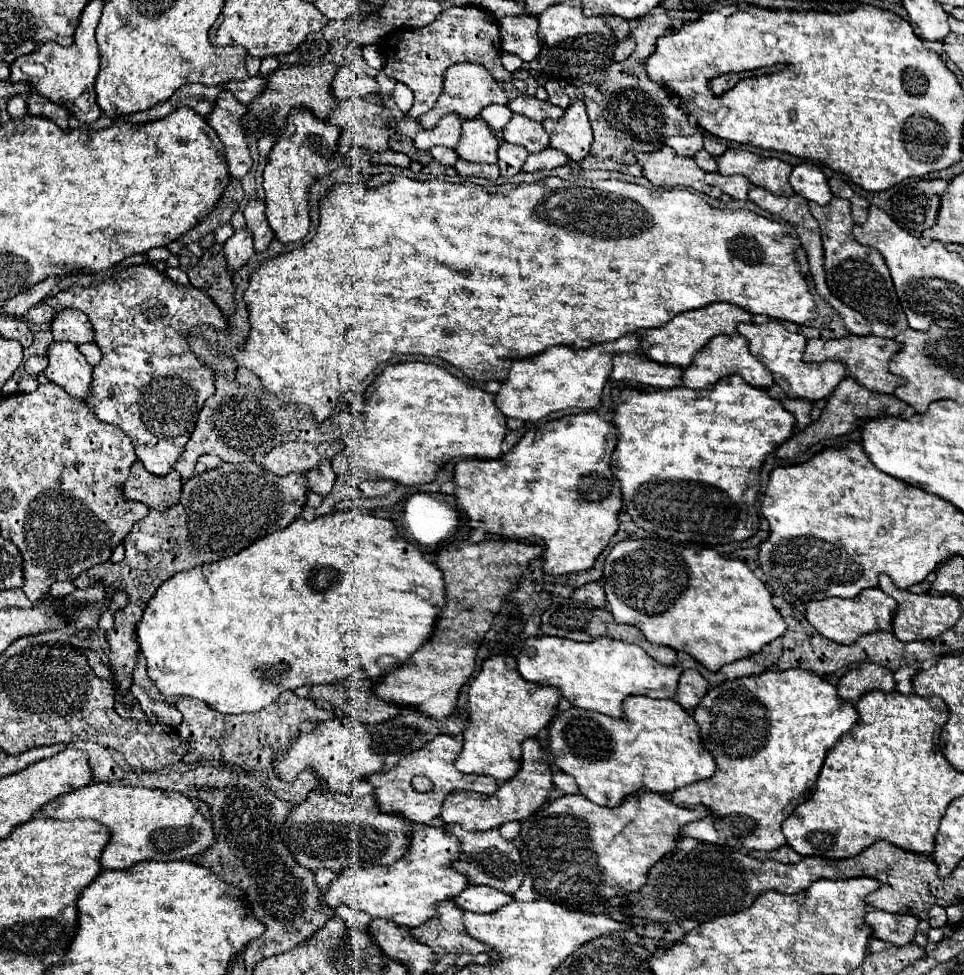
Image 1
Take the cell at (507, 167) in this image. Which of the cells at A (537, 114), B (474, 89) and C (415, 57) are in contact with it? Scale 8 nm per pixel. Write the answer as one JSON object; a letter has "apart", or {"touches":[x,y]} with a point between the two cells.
{"A":"apart","B":"apart","C":"apart"}

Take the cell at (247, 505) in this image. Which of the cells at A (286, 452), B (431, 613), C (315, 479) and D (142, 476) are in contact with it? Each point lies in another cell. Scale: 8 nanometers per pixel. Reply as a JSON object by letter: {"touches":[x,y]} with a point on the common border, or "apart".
{"A":{"touches":[278,475]},"B":{"touches":[196,567]},"C":{"touches":[305,481]},"D":{"touches":[172,505]}}

